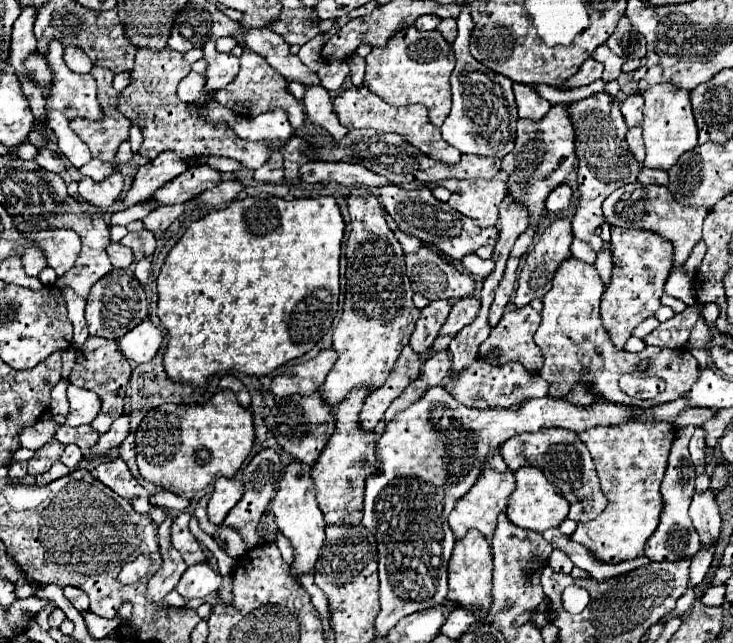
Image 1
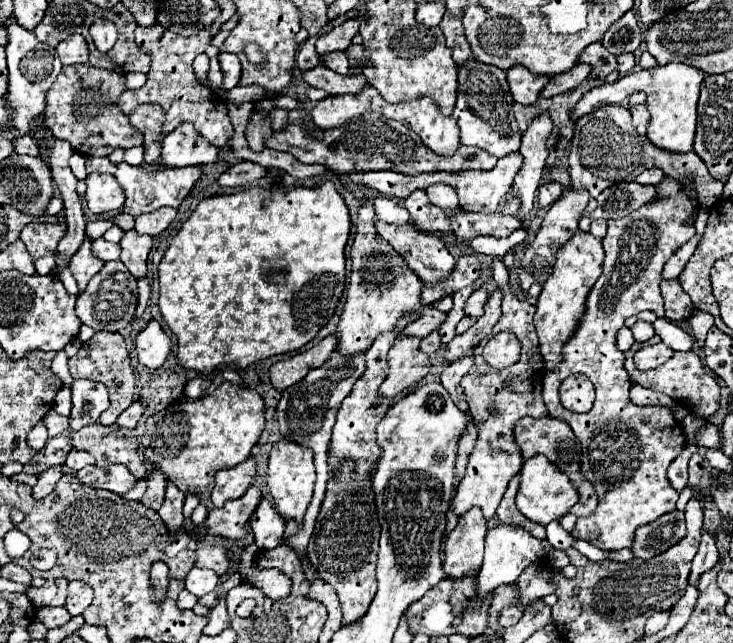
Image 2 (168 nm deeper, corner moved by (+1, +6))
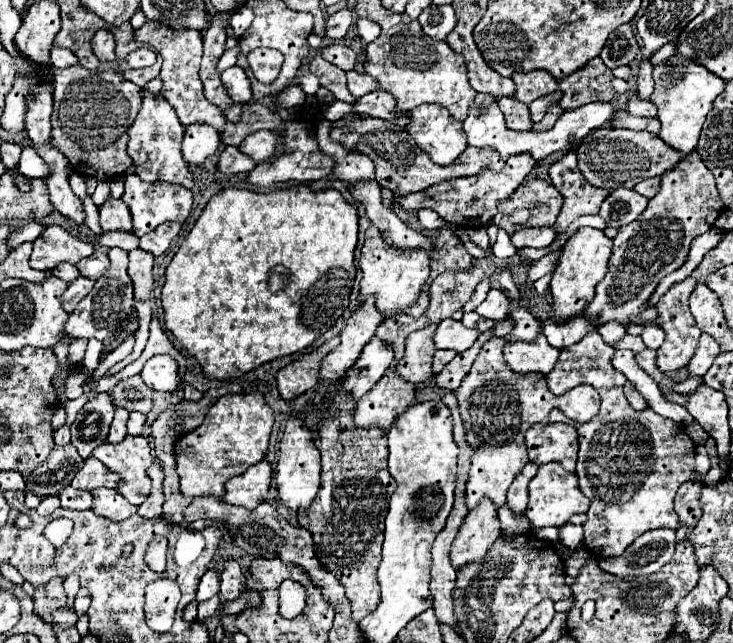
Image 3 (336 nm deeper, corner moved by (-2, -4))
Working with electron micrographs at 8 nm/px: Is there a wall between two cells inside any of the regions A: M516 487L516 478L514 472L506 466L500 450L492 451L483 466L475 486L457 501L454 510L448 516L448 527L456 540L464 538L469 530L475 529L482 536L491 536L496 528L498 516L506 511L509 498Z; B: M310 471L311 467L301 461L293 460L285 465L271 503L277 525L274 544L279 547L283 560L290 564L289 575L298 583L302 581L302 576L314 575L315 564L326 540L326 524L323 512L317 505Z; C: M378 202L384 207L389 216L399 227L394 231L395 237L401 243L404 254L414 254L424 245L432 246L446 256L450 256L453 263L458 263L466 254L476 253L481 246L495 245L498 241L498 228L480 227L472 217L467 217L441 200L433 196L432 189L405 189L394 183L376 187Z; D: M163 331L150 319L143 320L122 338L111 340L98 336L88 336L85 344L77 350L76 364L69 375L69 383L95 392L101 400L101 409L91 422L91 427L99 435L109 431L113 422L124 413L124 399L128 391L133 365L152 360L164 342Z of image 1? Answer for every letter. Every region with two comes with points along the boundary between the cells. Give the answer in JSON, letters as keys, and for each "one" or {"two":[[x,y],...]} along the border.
{"A":"one","B":{"two":[[277,530],[288,540],[292,548],[293,557],[290,565]]},"C":{"two":[[397,229],[409,235],[414,235],[424,244]]},"D":{"two":[[116,341],[116,349],[133,364]]}}

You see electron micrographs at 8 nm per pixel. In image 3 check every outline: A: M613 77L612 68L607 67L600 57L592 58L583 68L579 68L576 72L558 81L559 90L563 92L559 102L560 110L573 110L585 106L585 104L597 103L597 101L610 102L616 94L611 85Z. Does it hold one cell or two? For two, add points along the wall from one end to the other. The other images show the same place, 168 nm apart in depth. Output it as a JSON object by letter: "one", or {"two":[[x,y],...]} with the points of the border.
{"A":"one"}

